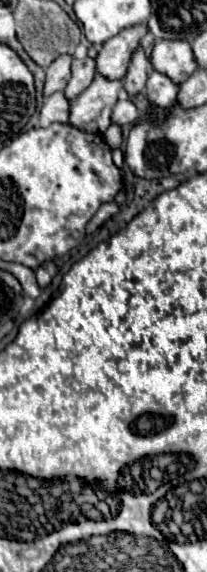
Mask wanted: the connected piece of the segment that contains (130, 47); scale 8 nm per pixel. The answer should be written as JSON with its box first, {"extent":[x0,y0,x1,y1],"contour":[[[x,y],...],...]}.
{"extent":[96,25,146,81],"contour":[[[136,25],[136,27],[124,29],[122,33],[106,41],[96,57],[96,73],[110,81],[122,79],[126,75],[130,57],[134,49],[140,45],[140,39],[144,33],[146,33],[146,27]]]}

